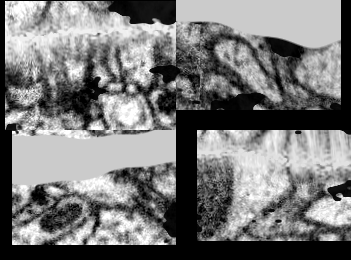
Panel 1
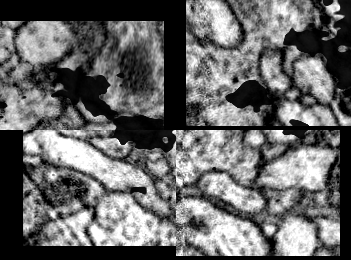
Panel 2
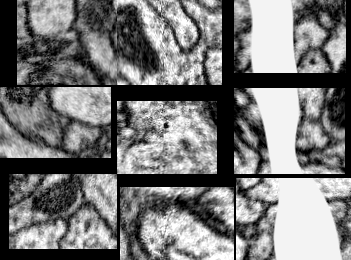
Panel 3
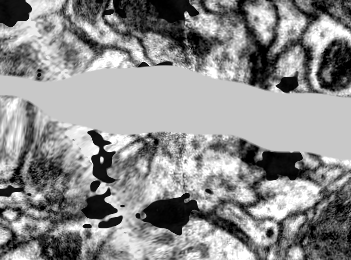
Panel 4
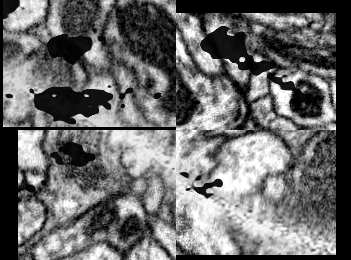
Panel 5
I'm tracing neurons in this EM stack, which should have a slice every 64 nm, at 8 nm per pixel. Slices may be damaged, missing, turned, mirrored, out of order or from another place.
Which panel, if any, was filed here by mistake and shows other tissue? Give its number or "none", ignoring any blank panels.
none

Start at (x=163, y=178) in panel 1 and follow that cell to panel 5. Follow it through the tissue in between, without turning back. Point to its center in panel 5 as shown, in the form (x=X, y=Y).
(x=157, y=189)

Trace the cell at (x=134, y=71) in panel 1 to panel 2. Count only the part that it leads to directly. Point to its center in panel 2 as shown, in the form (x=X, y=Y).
(x=313, y=77)

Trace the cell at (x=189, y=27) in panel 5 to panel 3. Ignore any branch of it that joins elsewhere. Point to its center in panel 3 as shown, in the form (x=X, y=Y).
(x=166, y=3)

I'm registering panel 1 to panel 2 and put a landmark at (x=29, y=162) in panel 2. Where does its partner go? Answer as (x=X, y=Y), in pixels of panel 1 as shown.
(x=39, y=190)

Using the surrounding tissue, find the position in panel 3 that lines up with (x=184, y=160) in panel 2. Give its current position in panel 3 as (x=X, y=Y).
(x=161, y=163)

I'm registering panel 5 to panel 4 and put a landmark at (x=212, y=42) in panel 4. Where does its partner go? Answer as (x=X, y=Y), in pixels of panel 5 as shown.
(x=200, y=96)

